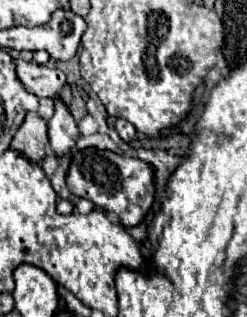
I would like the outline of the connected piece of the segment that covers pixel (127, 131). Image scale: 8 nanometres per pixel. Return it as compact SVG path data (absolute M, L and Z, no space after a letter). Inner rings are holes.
M117 119L115 130L119 133L119 137L121 137L123 141L131 141L131 139L135 137L135 127L127 120Z

